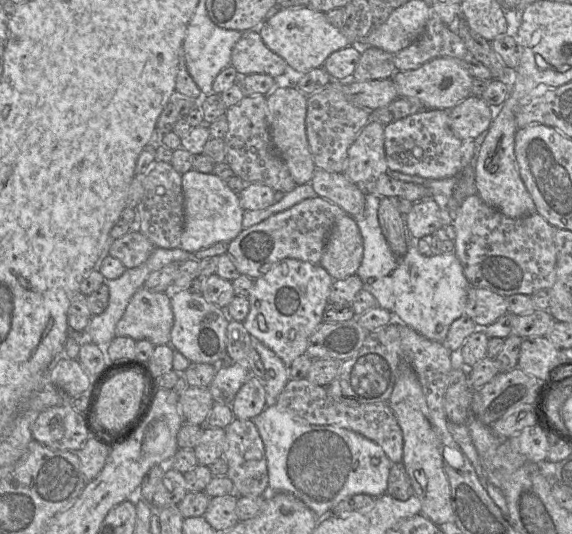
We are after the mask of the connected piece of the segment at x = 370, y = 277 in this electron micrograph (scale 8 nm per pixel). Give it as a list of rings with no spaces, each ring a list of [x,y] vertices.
[[[366,194],[364,211],[359,215],[352,216],[363,238],[363,258],[357,271],[357,275],[362,280],[363,289],[370,292],[376,298],[378,306],[388,310],[395,319],[430,340],[444,343],[452,322],[465,314],[470,286],[464,275],[462,265],[455,252],[432,256],[421,254],[416,246],[416,240],[418,239],[409,239],[406,254],[402,258],[397,258],[390,249],[379,224],[378,207],[380,198],[376,194]]]

